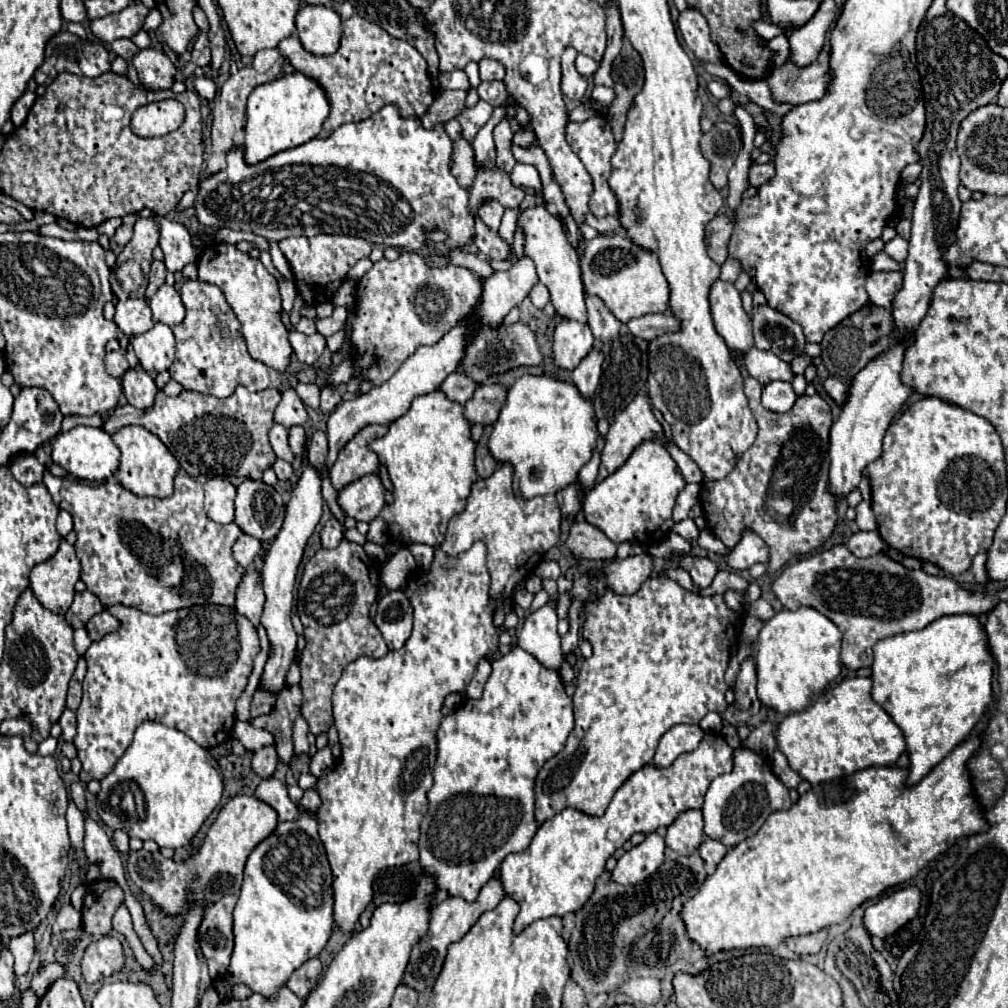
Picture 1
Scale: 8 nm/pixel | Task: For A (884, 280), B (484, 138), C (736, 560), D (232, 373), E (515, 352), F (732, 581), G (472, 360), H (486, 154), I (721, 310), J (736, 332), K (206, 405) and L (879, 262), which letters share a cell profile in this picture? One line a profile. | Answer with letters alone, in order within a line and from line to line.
A
B H
C
D
E G
F
I J
K
L

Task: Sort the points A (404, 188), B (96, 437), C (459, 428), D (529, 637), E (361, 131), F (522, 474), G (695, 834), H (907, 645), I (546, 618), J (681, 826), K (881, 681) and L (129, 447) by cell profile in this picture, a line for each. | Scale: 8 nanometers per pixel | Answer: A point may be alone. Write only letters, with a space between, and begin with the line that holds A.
A E
B
C
D I
F
G J
H K
L

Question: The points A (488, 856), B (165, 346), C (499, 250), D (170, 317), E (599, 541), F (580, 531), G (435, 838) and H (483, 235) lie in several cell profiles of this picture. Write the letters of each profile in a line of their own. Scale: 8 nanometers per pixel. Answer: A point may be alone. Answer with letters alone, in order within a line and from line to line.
A G
B
C H
D
E F

